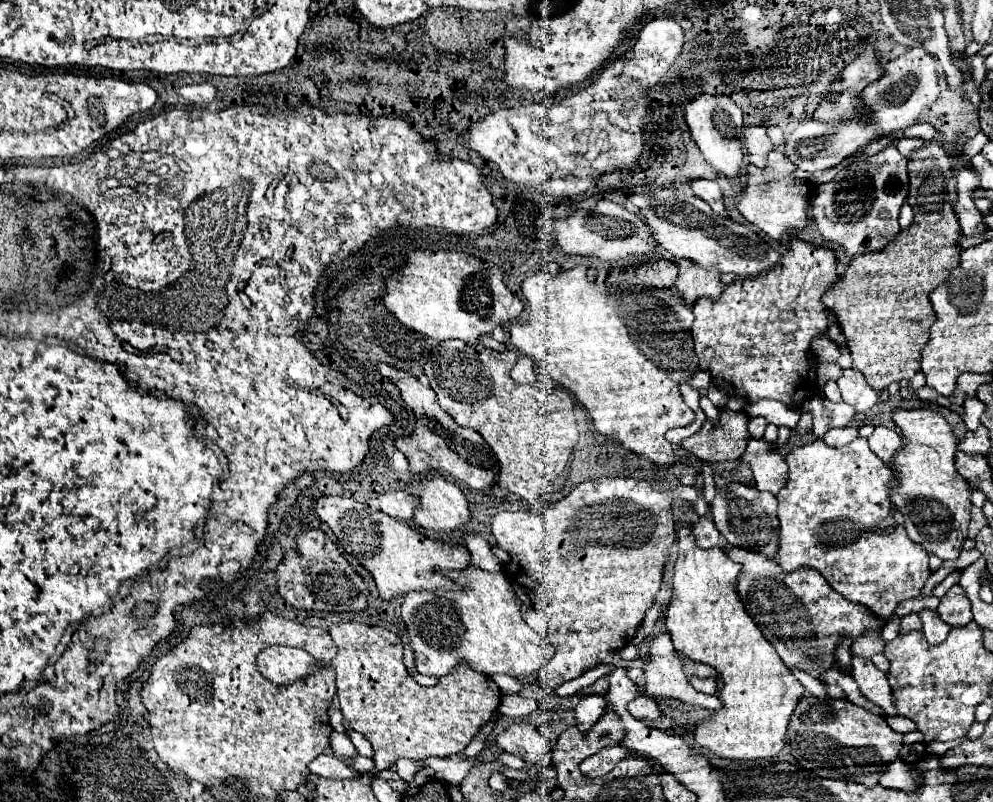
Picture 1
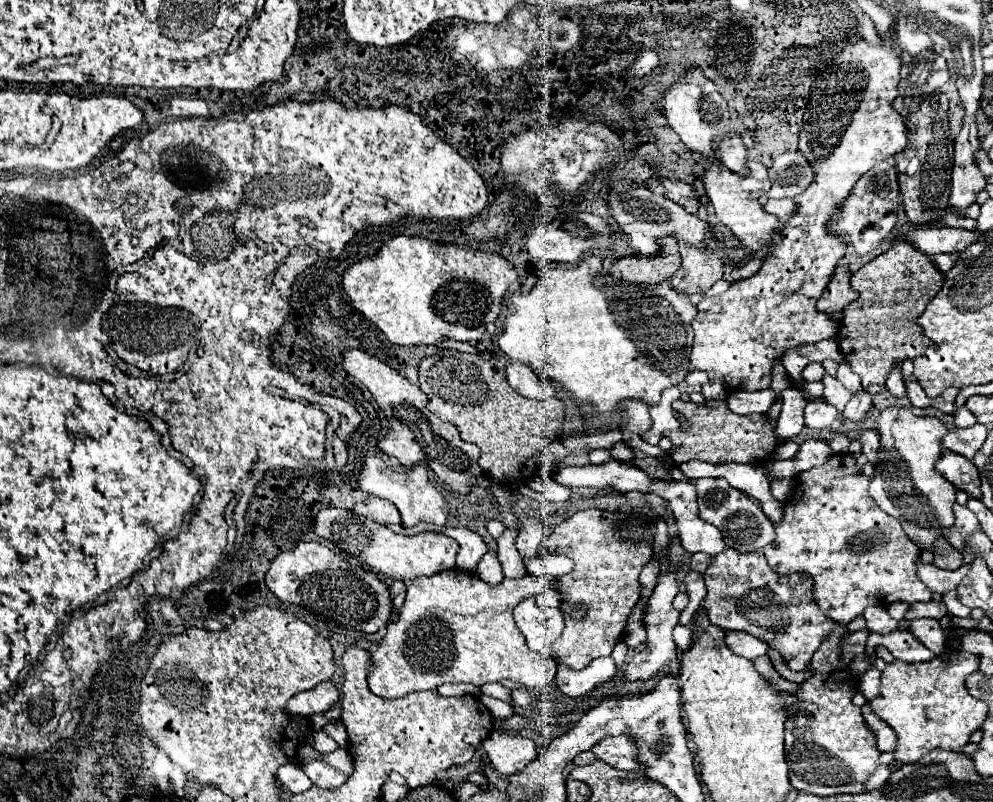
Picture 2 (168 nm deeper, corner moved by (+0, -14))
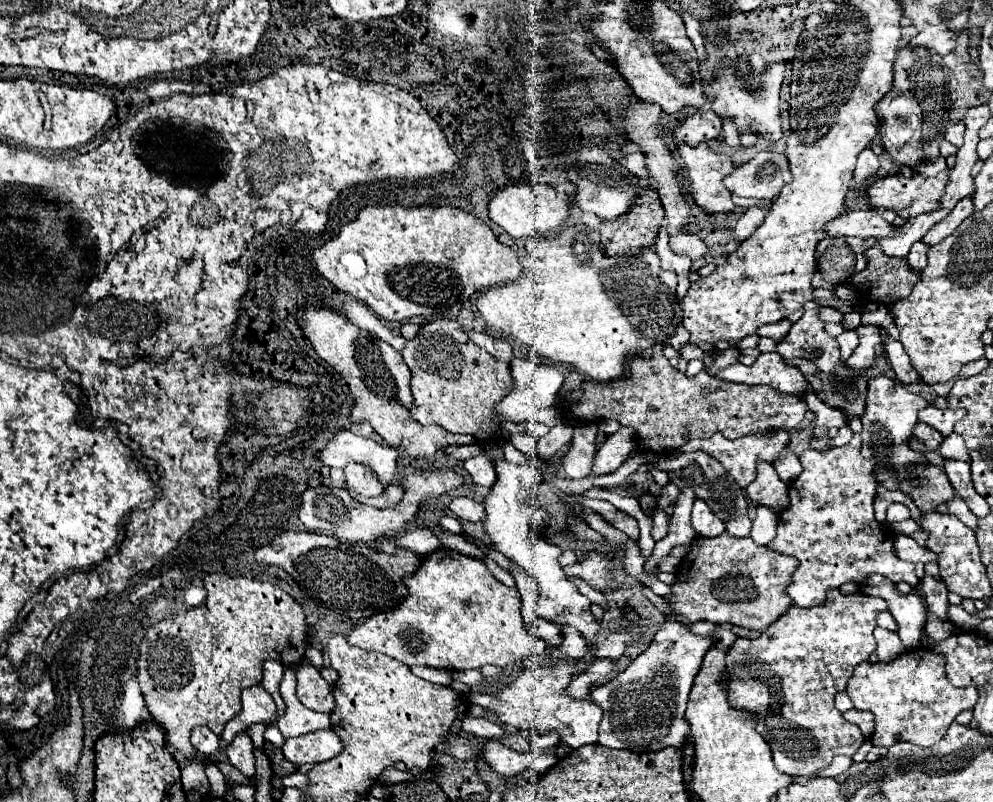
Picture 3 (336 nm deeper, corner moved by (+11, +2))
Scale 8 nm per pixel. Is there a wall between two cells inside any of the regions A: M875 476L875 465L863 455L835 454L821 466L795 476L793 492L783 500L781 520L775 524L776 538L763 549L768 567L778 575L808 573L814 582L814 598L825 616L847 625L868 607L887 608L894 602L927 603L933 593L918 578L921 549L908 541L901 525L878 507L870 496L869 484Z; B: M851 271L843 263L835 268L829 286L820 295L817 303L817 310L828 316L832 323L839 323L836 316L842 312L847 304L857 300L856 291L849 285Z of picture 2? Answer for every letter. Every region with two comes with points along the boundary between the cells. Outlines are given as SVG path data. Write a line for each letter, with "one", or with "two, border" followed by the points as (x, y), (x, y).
A: one
B: one

